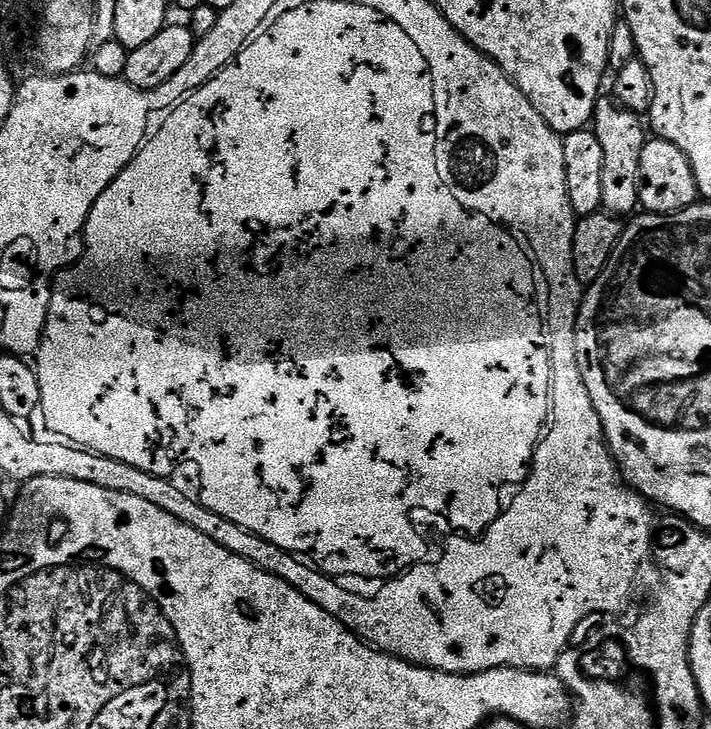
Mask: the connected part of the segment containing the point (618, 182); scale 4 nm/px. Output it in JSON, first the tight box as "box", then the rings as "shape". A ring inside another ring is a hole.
{"box":[590,98,650,218],"shape":[[[612,98],[597,100],[596,112],[592,116],[590,128],[596,133],[604,157],[602,162],[603,211],[611,212],[617,218],[625,218],[624,216],[628,215],[631,217],[640,208],[642,152],[650,139],[645,121],[643,124],[640,120],[643,120],[641,113],[632,112]]]}

